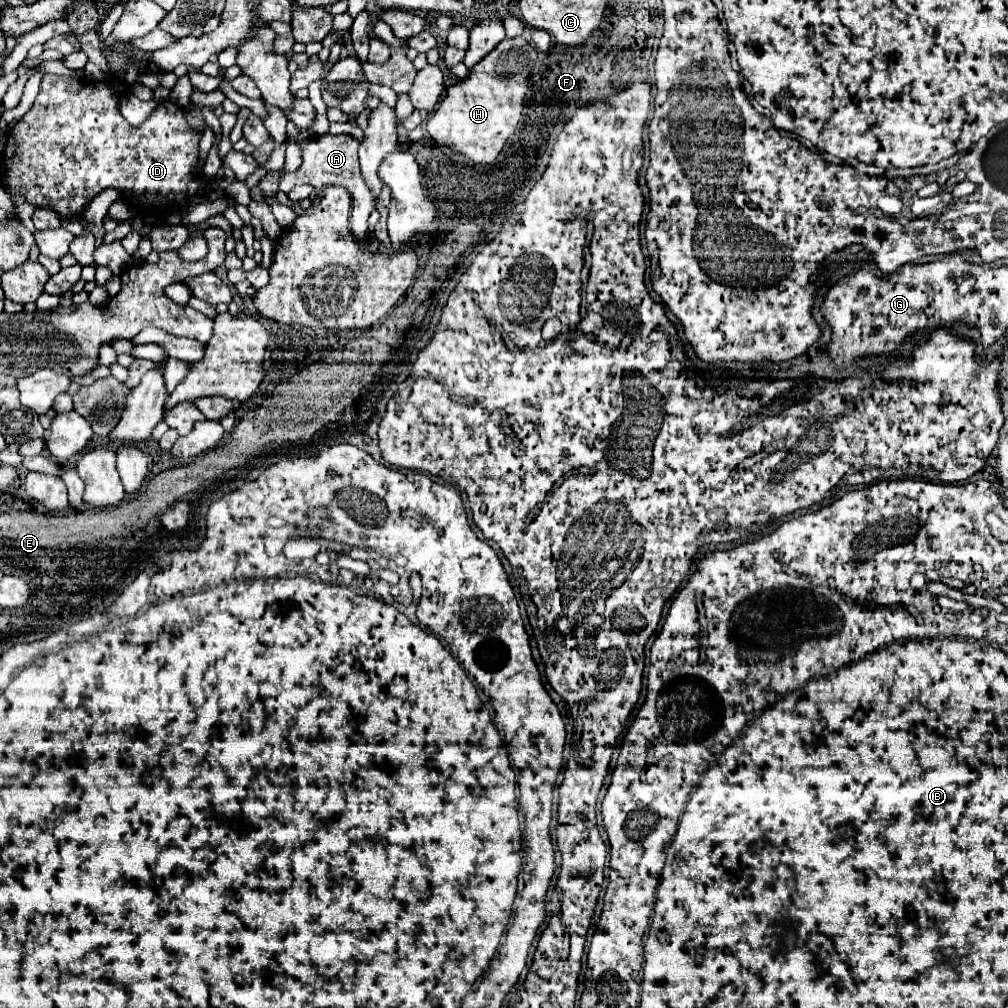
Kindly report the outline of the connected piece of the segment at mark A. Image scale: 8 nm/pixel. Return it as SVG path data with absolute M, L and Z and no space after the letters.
M322 134L322 136L312 136L310 142L302 148L302 166L296 172L284 174L280 180L280 190L290 192L298 184L310 184L316 190L322 190L324 186L344 186L352 194L352 216L350 216L350 226L356 238L362 242L368 238L368 216L374 210L376 196L368 188L368 184L362 178L360 172L360 162L358 162L358 148L360 142L348 134Z

